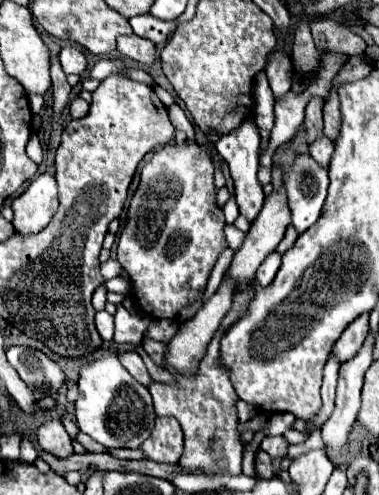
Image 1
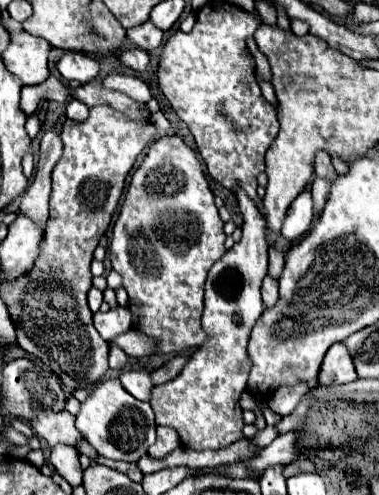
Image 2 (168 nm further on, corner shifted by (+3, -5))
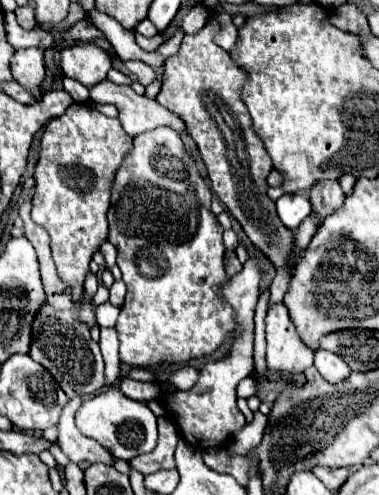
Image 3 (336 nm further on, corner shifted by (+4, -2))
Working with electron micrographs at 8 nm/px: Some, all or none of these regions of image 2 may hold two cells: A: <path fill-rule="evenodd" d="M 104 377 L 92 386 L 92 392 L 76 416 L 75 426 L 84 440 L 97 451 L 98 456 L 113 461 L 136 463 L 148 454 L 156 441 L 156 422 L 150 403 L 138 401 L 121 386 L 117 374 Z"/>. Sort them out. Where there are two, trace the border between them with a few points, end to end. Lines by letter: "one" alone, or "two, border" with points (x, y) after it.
A: one

